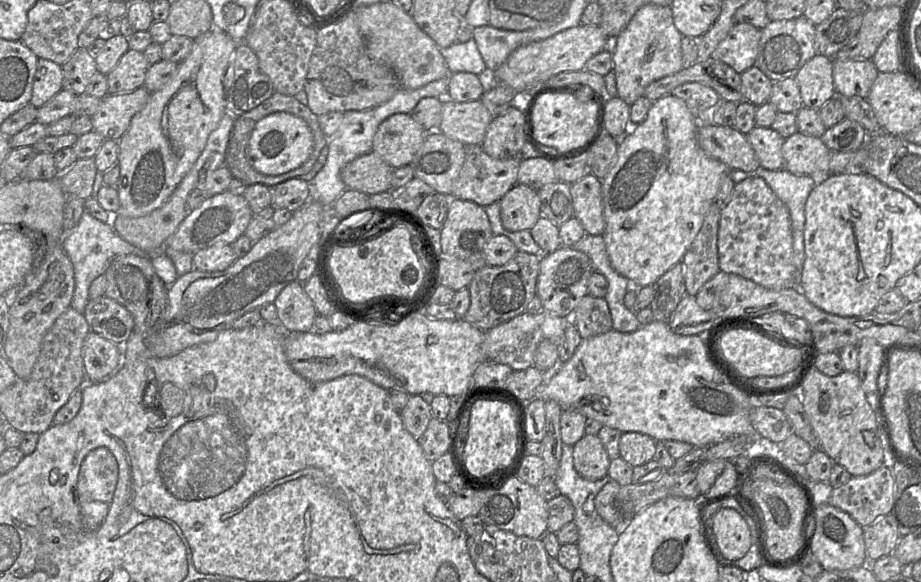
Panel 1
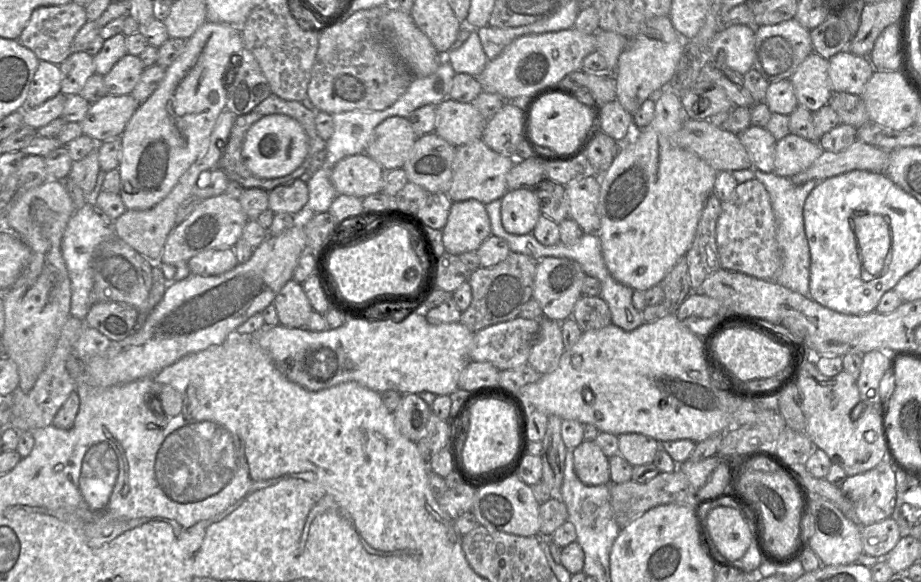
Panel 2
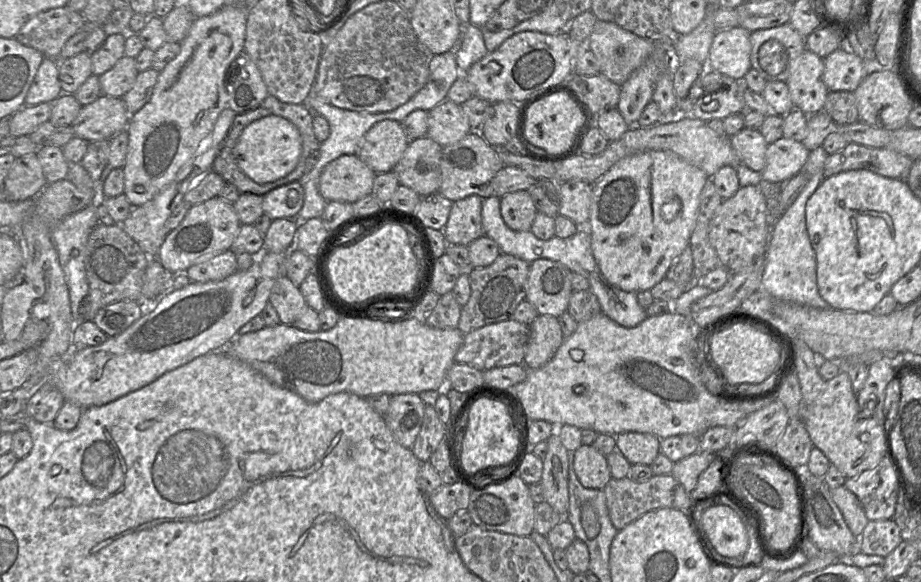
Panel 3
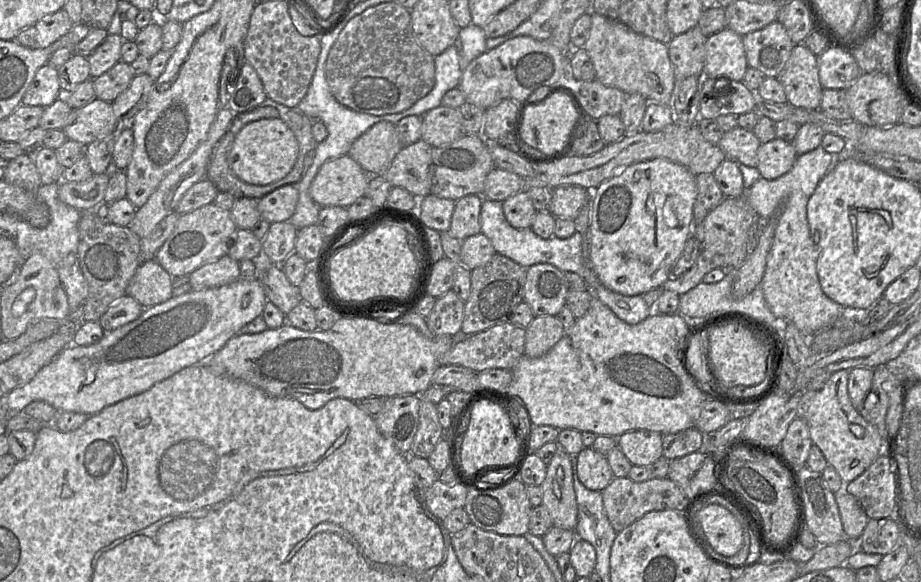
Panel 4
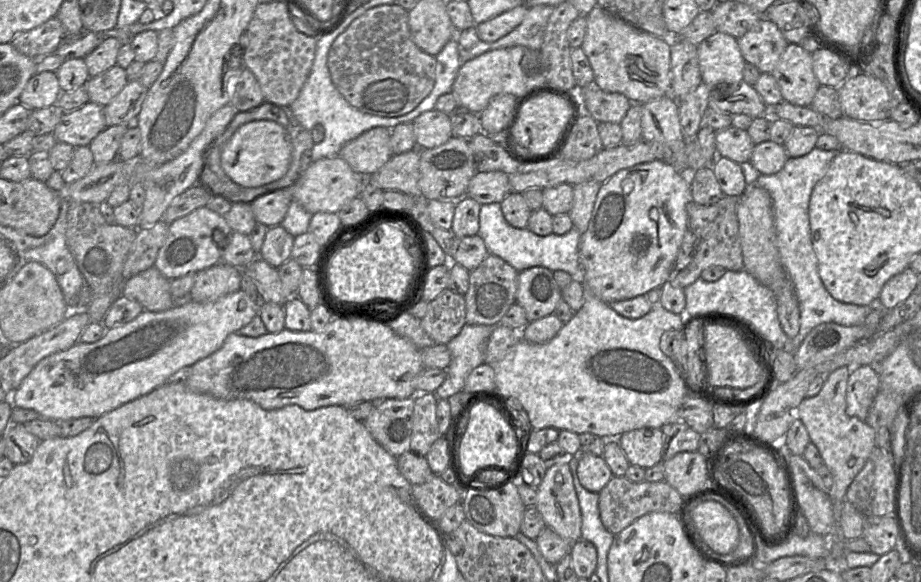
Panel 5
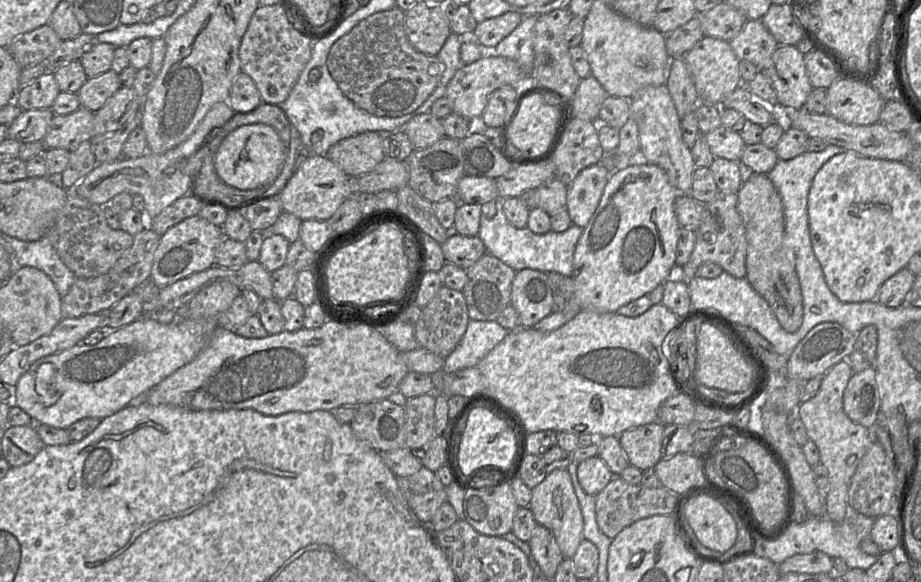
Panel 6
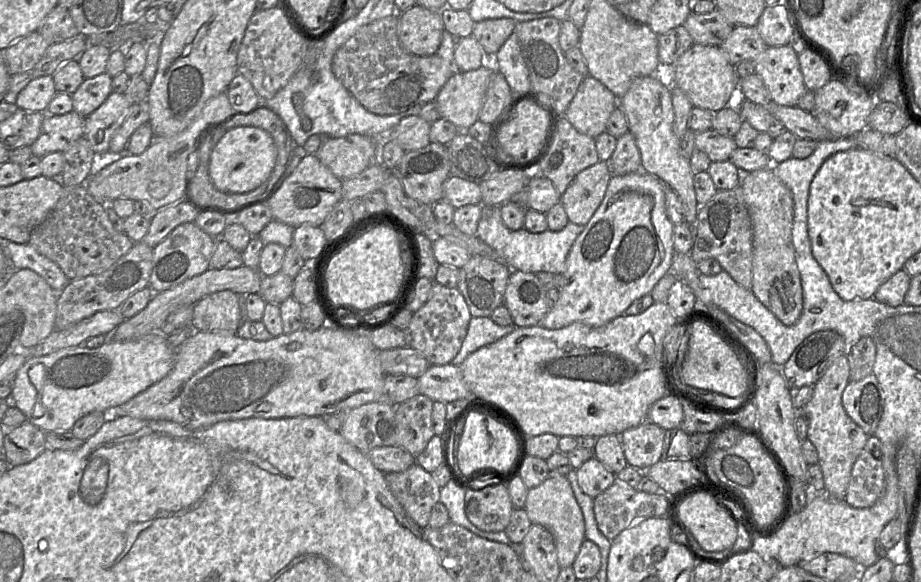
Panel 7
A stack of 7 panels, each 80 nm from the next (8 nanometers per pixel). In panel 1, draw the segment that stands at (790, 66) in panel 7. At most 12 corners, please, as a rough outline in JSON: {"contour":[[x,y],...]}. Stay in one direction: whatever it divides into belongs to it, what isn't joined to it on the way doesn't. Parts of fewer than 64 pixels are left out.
{"contour":[[816,54],[794,77],[803,106],[836,96],[833,59]]}

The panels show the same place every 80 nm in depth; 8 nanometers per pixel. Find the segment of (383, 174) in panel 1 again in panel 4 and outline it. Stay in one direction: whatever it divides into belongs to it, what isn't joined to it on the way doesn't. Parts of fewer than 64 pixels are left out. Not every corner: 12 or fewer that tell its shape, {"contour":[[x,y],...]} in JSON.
{"contour":[[344,155],[322,165],[310,186],[320,207],[348,207],[370,176]]}

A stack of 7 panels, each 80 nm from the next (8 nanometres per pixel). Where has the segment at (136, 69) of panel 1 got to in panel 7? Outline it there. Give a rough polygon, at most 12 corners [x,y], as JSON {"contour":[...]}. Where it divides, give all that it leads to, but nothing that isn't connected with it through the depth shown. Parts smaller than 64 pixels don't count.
{"contour":[[106,72],[85,78],[71,95],[86,118],[112,93]]}

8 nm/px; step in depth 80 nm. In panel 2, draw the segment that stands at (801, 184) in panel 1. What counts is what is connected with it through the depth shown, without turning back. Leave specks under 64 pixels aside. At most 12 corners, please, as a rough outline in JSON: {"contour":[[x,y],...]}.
{"contour":[[754,169],[776,219],[775,282],[810,297],[804,204],[819,181]]}

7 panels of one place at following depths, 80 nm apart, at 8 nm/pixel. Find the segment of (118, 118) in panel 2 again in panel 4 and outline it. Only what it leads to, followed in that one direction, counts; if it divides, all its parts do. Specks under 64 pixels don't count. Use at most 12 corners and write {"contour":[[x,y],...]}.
{"contour":[[96,98],[74,109],[62,130],[87,146],[118,133],[112,103]]}

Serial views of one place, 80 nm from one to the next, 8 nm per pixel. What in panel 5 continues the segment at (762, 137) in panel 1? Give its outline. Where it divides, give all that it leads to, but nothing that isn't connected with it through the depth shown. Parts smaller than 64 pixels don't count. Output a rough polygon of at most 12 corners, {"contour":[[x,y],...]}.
{"contour":[[731,126],[716,131],[718,156],[749,162],[754,143],[746,130]]}

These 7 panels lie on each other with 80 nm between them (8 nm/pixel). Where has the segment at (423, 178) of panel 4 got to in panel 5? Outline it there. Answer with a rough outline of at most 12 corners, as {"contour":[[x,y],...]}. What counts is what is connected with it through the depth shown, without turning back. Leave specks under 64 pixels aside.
{"contour":[[420,149],[393,155],[367,183],[421,196]]}

